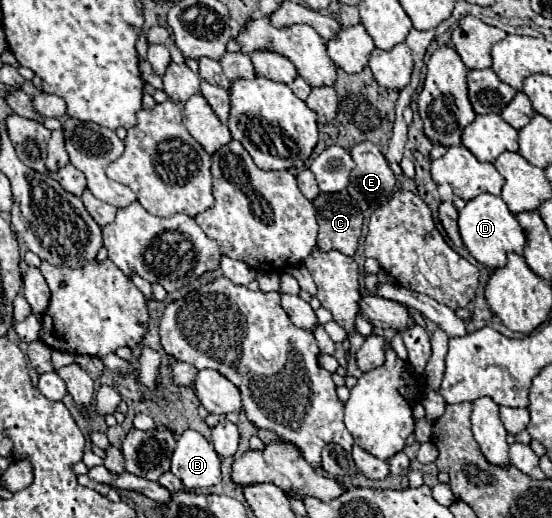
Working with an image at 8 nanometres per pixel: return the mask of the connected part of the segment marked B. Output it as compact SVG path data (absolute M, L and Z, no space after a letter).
M186 430L178 436L172 454L172 474L178 476L188 490L210 490L222 482L220 456L200 432Z

